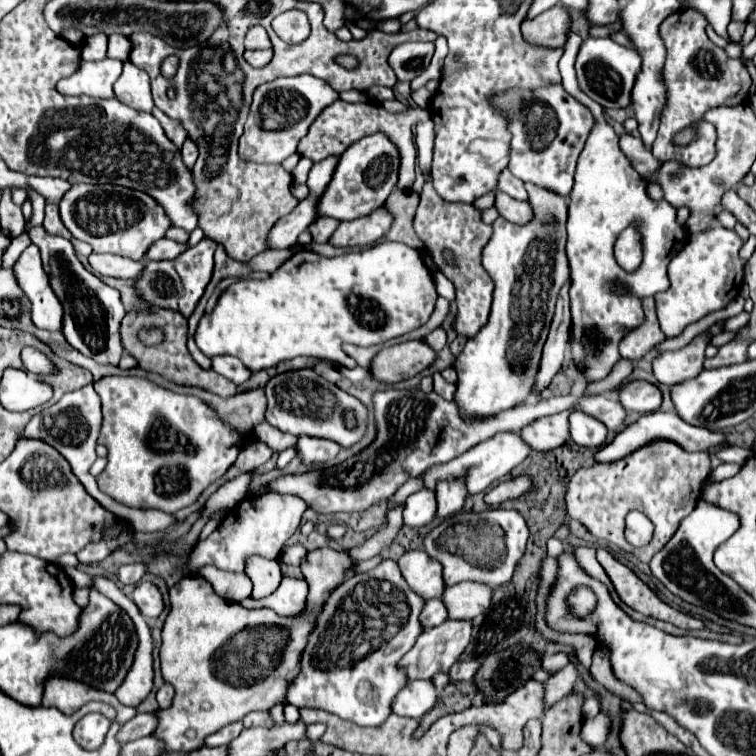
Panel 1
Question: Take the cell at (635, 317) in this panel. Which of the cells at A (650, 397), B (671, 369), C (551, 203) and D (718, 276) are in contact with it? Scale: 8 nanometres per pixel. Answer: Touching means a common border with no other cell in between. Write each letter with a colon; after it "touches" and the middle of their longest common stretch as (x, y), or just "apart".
A: apart
B: apart
C: touches (566, 242)
D: touches (667, 269)

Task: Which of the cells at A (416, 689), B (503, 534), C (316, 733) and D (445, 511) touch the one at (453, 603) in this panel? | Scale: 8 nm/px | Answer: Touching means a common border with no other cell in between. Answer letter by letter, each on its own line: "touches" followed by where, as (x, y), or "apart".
A: apart
B: touches (472, 581)
C: apart
D: apart

